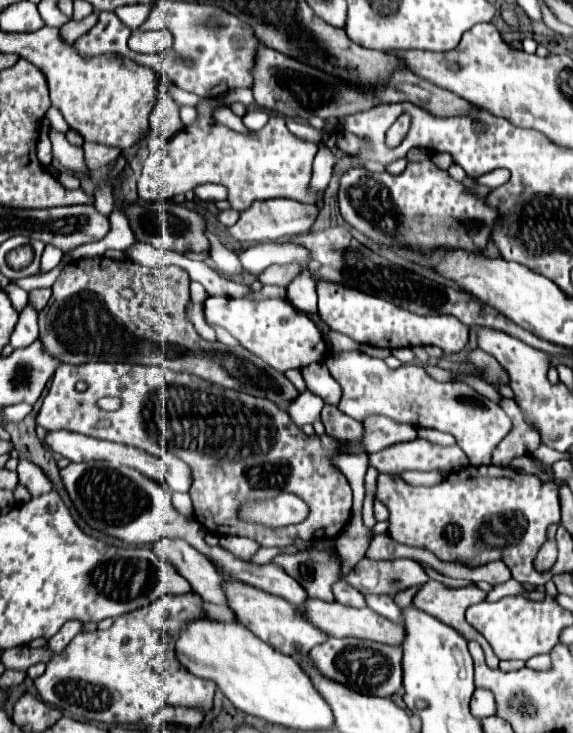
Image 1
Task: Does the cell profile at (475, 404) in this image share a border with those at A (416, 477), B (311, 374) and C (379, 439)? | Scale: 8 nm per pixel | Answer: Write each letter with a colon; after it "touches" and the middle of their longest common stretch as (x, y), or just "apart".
A: apart
B: touches (335, 380)
C: touches (391, 420)

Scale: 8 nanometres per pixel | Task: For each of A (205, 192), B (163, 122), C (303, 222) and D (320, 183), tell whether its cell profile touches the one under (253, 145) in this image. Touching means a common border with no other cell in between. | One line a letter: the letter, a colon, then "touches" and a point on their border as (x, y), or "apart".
A: touches (213, 183)
B: touches (175, 133)
C: touches (280, 197)
D: touches (311, 173)

